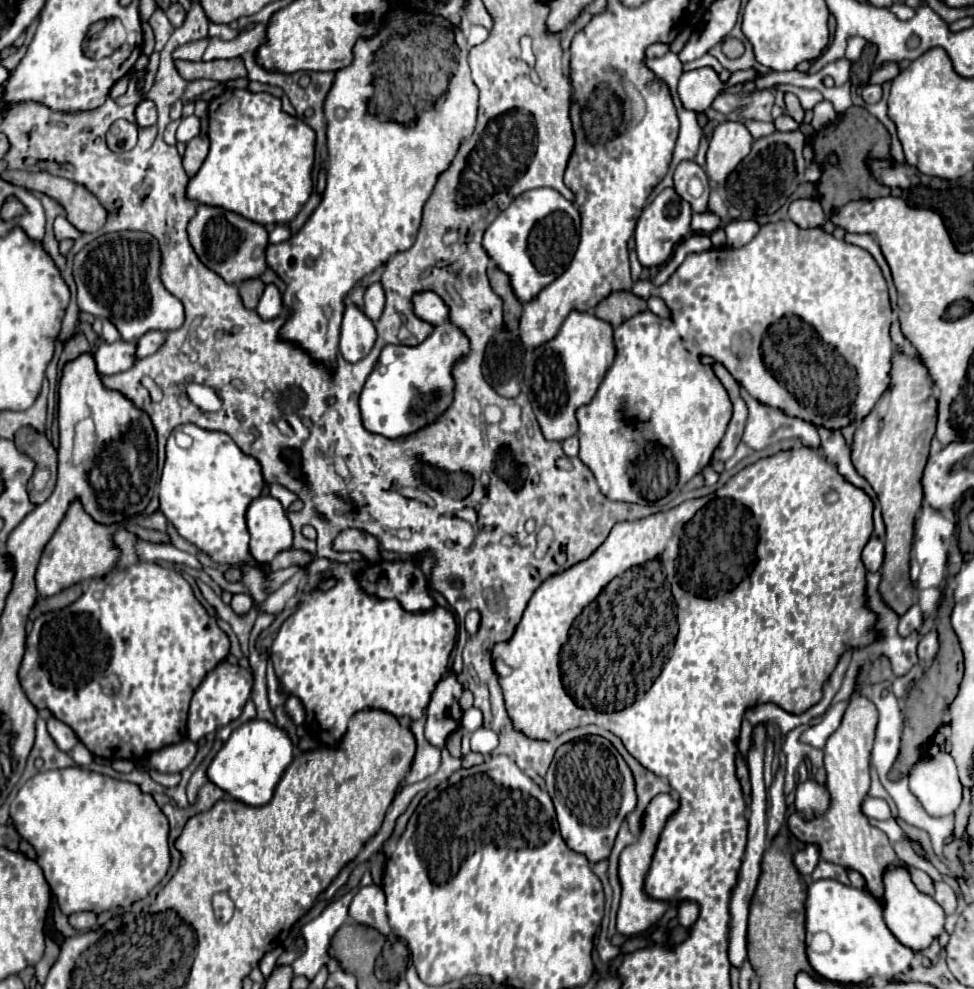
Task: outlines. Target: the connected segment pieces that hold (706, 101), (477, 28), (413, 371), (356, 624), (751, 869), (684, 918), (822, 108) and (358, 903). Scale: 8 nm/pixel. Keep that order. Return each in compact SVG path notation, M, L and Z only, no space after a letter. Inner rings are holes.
M701 67L693 71L685 71L679 79L679 97L683 107L691 111L705 111L711 107L713 99L721 93L725 83L721 83L719 75L711 67Z
M469 25L469 31L467 31L469 47L483 43L487 37L489 37L489 31L485 27L481 27L481 25Z
M425 291L425 295L417 295L417 299L413 299L413 309L417 311L417 315L421 315L421 319L435 325L433 335L429 335L429 339L425 339L425 343L417 347L401 347L401 345L385 347L381 351L381 357L373 373L369 375L361 391L361 415L363 415L365 427L389 439L395 439L425 427L427 423L437 419L437 415L445 411L445 407L449 407L449 399L453 395L451 367L461 355L469 351L469 339L449 323L447 319L449 307L445 307L445 303L441 303L441 299L433 295L433 291ZM437 387L439 387L437 399L421 399L423 395L437 391Z
M335 563L327 571L319 571L307 577L305 587L299 593L299 607L289 615L277 631L271 645L271 661L281 681L281 689L289 695L297 695L307 711L307 723L315 727L315 737L323 745L337 745L347 731L349 719L363 709L383 709L399 719L419 719L447 671L449 655L455 645L457 623L455 615L439 605L427 611L411 613L401 607L397 599L379 599L361 589L359 579L343 563ZM327 577L335 579L335 585L327 591L319 589Z
M759 725L753 729L753 747L749 751L749 773L751 773L751 785L753 785L753 801L751 801L751 813L749 813L749 841L747 841L747 851L739 869L739 877L737 883L731 891L731 899L729 899L729 941L731 943L739 943L743 939L743 949L731 949L731 965L741 967L743 959L747 957L747 949L745 949L745 933L747 933L747 915L749 915L749 901L753 897L753 891L757 887L759 881L759 873L761 873L761 857L765 851L765 783L763 783L763 749L765 749L765 727Z
M683 901L679 905L679 923L689 929L699 917L699 905L695 901Z
M821 101L813 107L813 121L811 127L817 131L821 127L825 127L827 123L833 121L833 105L829 101Z
M371 883L367 887L361 887L351 901L349 915L353 917L353 921L375 927L383 935L391 933L387 913L385 913L385 893L379 885Z

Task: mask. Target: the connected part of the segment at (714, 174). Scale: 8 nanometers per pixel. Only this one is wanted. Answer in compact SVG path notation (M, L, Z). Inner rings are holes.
M723 121L715 127L707 151L707 175L715 183L723 183L737 163L749 155L753 143L751 133L739 121Z

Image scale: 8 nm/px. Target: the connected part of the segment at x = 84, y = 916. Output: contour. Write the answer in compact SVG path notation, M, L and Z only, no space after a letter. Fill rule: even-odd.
M73 913L69 917L69 923L77 929L77 931L91 931L95 929L95 923L97 921L97 915L95 913Z

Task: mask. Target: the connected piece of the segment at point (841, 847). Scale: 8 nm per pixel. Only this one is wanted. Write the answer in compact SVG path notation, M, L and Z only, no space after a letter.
M861 689L849 699L849 707L845 711L845 717L839 725L839 729L827 739L825 745L825 769L827 769L827 789L831 793L831 809L821 817L813 821L803 821L799 815L789 815L787 825L789 831L803 843L815 843L819 847L821 859L827 863L841 865L845 869L853 869L863 875L865 889L877 897L883 903L883 875L889 865L905 867L911 875L911 881L921 893L931 893L931 877L923 873L921 869L905 865L901 859L897 859L887 835L873 827L869 819L861 811L861 803L867 797L869 791L869 757L873 749L875 739L875 727L877 727L877 709L875 705L861 693Z

